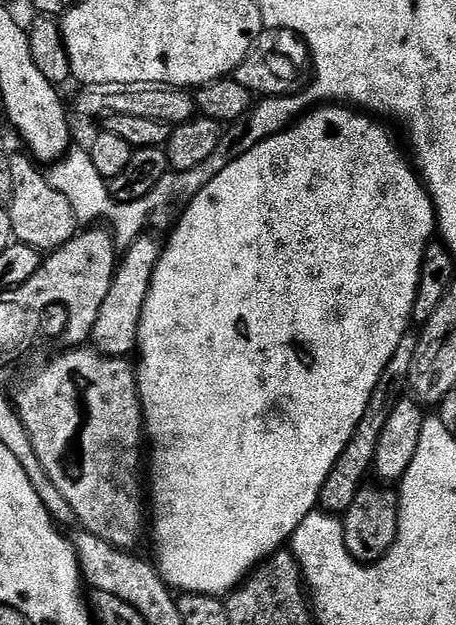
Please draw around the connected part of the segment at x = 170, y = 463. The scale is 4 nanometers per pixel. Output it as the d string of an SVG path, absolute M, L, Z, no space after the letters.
M319 105L308 110L298 123L293 123L286 131L261 141L261 145L249 149L249 153L245 153L245 157L237 157L237 161L233 161L233 165L229 165L229 169L217 173L217 177L213 177L213 181L209 181L209 185L205 185L205 189L201 189L201 193L194 195L182 208L182 211L184 210L183 216L180 217L175 232L168 239L165 239L163 256L161 261L157 261L157 269L153 273L153 281L147 294L145 309L141 313L137 374L139 377L139 396L143 406L145 439L149 444L149 471L151 467L151 479L149 475L149 539L151 535L152 541L155 542L153 562L159 576L165 580L168 587L176 592L188 595L226 596L240 586L243 580L263 560L271 558L290 540L297 525L301 525L301 521L305 521L308 515L316 510L321 485L325 485L325 477L329 477L333 465L337 465L337 457L341 457L345 445L349 445L349 437L353 437L353 433L357 429L357 421L361 421L361 417L365 417L365 409L369 409L369 401L381 381L381 373L385 373L385 365L389 365L389 357L393 357L393 353L397 353L397 345L401 345L401 337L409 334L410 327L407 326L412 326L413 323L417 285L419 284L425 249L436 234L437 224L431 194L427 192L427 187L419 178L418 170L409 162L408 156L406 159L402 149L391 140L386 126L388 127L388 124L380 121L376 116L364 113L350 105Z

